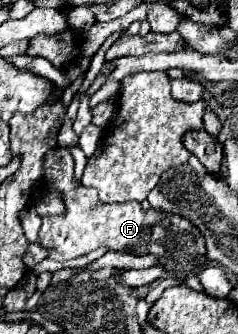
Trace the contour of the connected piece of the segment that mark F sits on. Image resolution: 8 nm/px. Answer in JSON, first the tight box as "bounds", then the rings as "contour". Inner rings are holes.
{"bounds":[38,148,164,262],"contour":[[[50,148],[44,156],[44,180],[50,192],[58,192],[66,206],[66,212],[60,216],[46,216],[42,218],[42,226],[38,232],[38,244],[48,250],[48,258],[66,262],[78,256],[84,256],[98,248],[108,248],[122,254],[132,254],[134,250],[140,254],[148,252],[152,242],[152,230],[164,220],[164,210],[150,208],[142,210],[138,202],[114,202],[102,204],[96,198],[94,188],[84,188],[78,184],[74,176],[74,158],[72,154],[62,148]]]}

